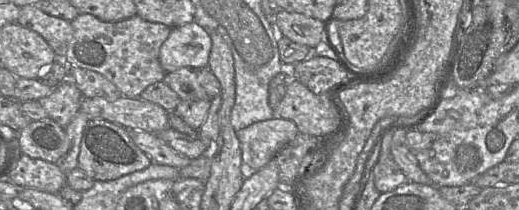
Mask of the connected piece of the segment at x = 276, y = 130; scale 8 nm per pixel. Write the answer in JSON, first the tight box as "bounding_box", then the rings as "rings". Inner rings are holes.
{"bounding_box":[237,117,298,170],"rings":[[[281,117],[255,122],[237,131],[243,163],[251,170],[261,169],[298,133],[292,120]]]}

